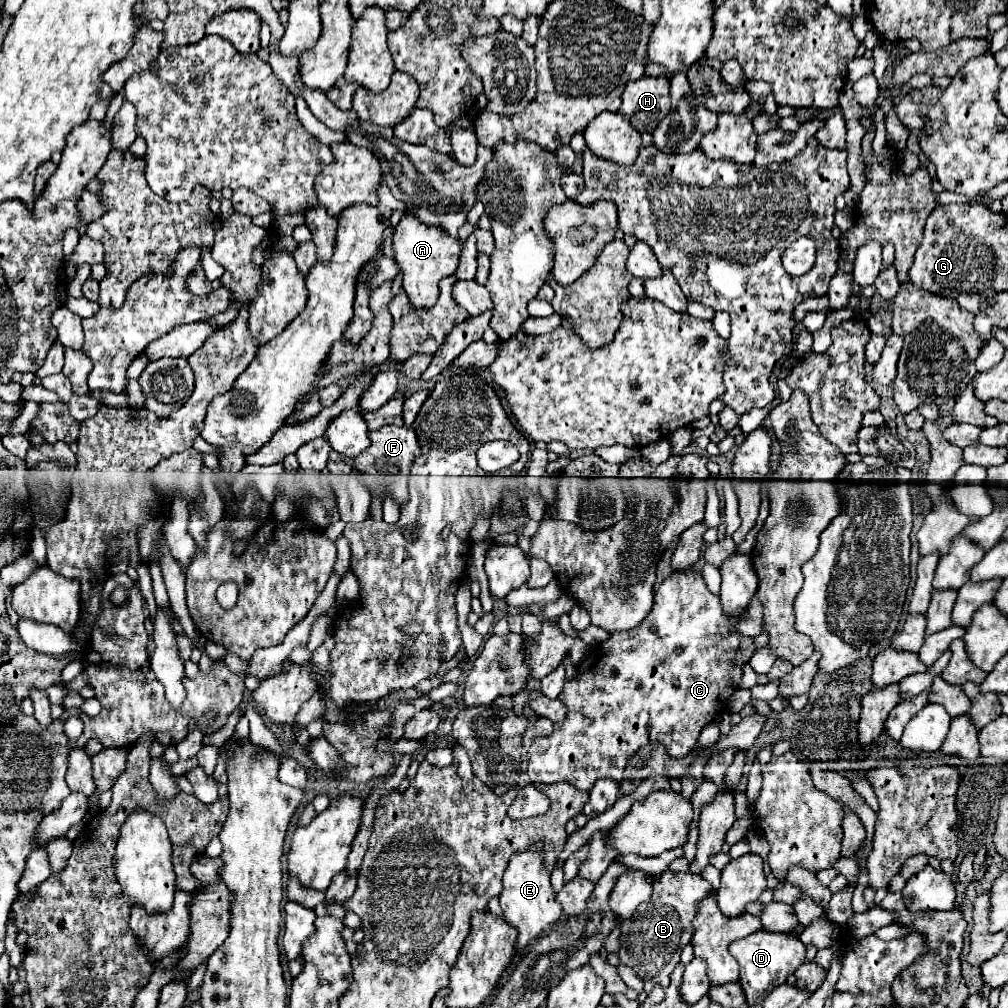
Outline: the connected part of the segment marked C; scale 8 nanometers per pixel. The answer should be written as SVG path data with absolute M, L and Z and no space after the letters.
M694 568L668 576L656 590L654 608L640 626L610 634L606 642L592 646L576 666L574 676L564 684L558 696L568 708L566 718L554 724L550 736L534 738L528 750L530 780L538 784L568 782L588 792L604 778L612 778L620 784L628 758L642 746L664 742L672 758L682 758L688 750L694 750L702 728L726 710L726 702L740 684L744 666L756 652L754 638L738 632L738 622L744 616L744 612L736 614L736 618L722 614L720 600L706 588L704 578Z

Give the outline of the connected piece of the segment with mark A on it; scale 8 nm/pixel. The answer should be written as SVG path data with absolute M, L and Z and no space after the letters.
M408 210L394 230L394 252L396 264L404 272L404 290L414 308L432 308L438 298L438 282L456 272L458 256L462 250L462 240L452 238L436 226L424 226L412 210Z

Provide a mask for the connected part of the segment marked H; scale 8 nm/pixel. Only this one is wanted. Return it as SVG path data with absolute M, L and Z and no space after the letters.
M644 76L628 82L622 94L620 114L628 116L632 128L638 132L654 132L660 120L670 112L670 86L668 78Z

